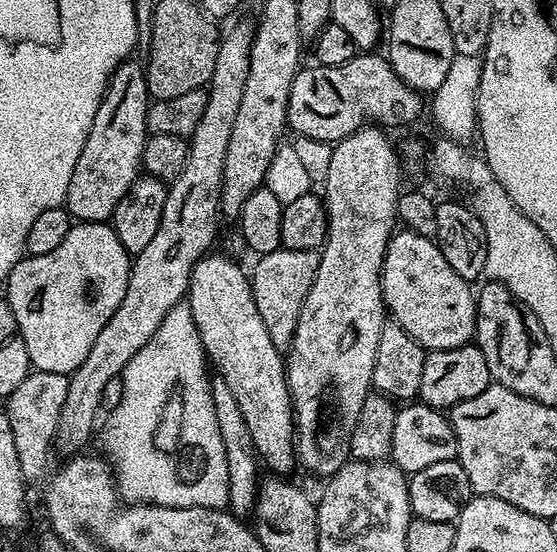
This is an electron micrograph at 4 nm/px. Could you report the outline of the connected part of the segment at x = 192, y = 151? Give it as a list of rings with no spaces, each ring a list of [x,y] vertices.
[[[237,24],[229,33],[221,36],[219,55],[215,58],[215,74],[211,74],[207,85],[208,92],[205,97],[205,109],[201,115],[201,121],[195,126],[193,135],[188,137],[189,153],[185,159],[183,170],[179,178],[175,178],[169,185],[167,202],[163,202],[163,218],[159,218],[159,227],[151,242],[142,252],[132,257],[129,269],[129,281],[127,290],[123,294],[123,302],[119,302],[119,310],[107,318],[107,326],[103,326],[99,338],[95,338],[95,346],[87,353],[87,358],[69,376],[67,386],[67,398],[63,400],[61,413],[59,414],[59,426],[55,437],[56,451],[69,452],[65,454],[77,454],[89,440],[89,435],[94,435],[99,424],[99,417],[103,409],[101,399],[103,390],[107,390],[107,382],[111,378],[120,376],[121,371],[147,346],[151,334],[159,328],[163,318],[175,305],[186,299],[189,290],[189,279],[193,273],[193,267],[197,261],[210,251],[213,239],[217,236],[217,220],[221,211],[221,183],[223,182],[223,162],[227,158],[227,142],[231,142],[231,129],[235,127],[235,114],[239,114],[239,102],[243,102],[243,86],[247,86],[247,70],[251,70],[251,44],[253,42],[254,25]]]

